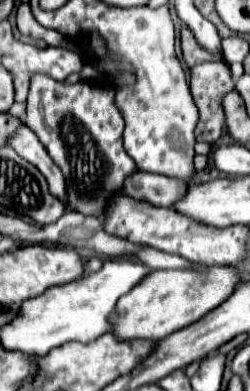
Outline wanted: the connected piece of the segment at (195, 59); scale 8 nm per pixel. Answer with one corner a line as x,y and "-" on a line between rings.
183,28
183,32
181,32
181,48
183,48
183,58
185,58
187,66
195,66
199,62
215,60
213,54
209,54
207,50
201,50
201,46
197,46
197,40
189,28

